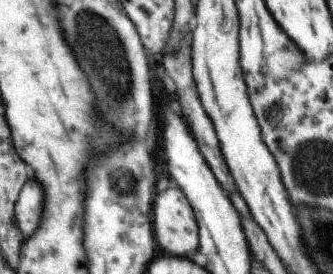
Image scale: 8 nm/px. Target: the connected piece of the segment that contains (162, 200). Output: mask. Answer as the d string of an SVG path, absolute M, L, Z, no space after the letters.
M172 186L163 192L156 192L152 202L152 225L154 230L154 239L159 243L159 247L171 255L189 255L199 248L199 239L197 239L197 219L193 208L187 197L178 189Z

